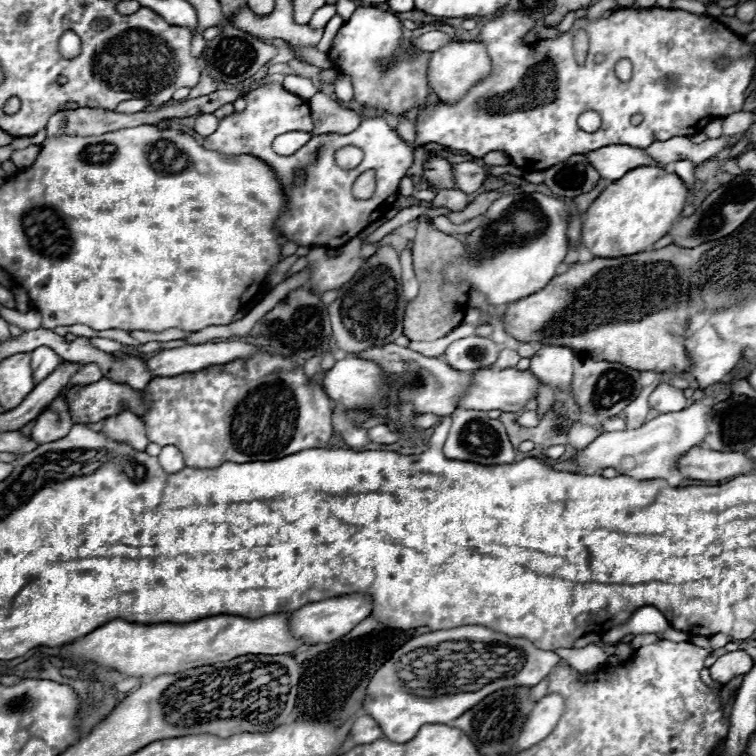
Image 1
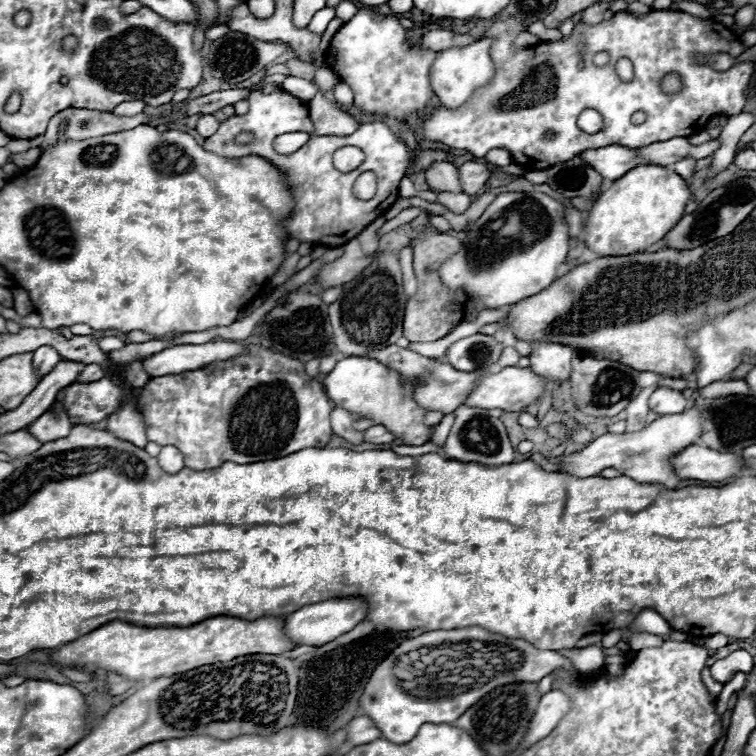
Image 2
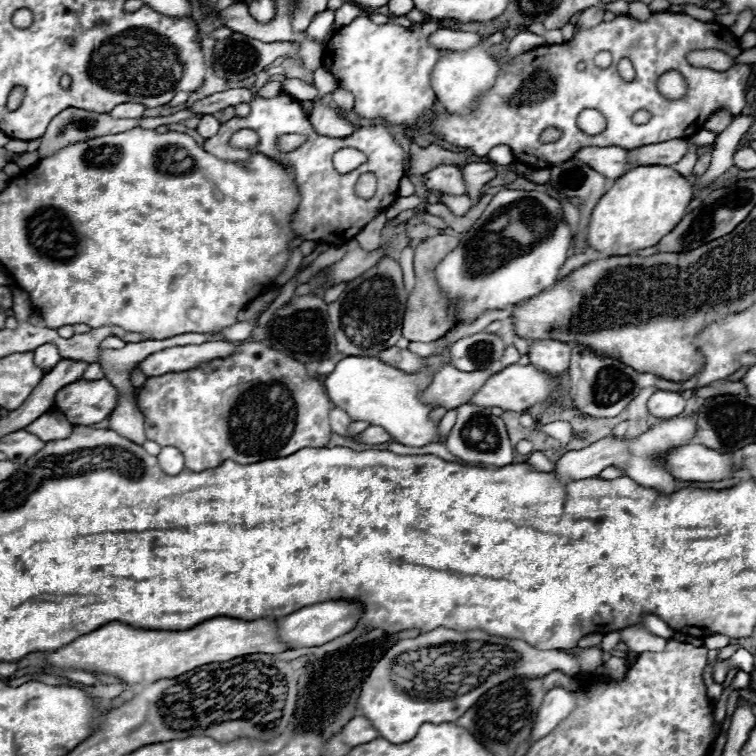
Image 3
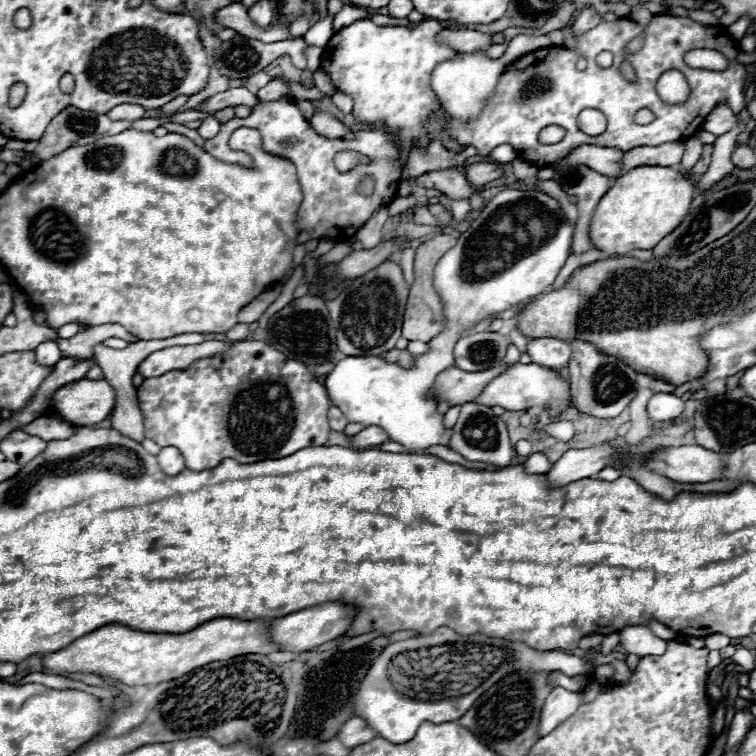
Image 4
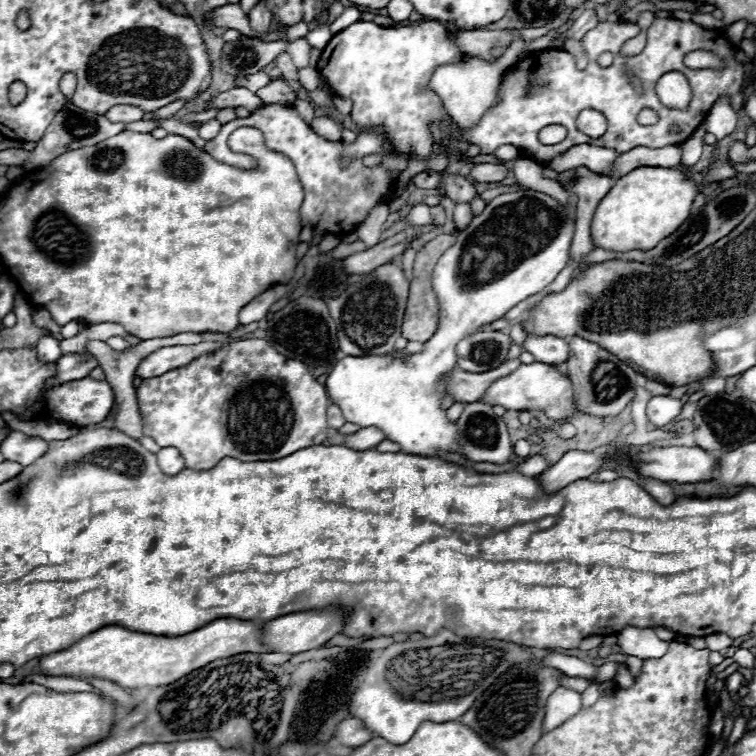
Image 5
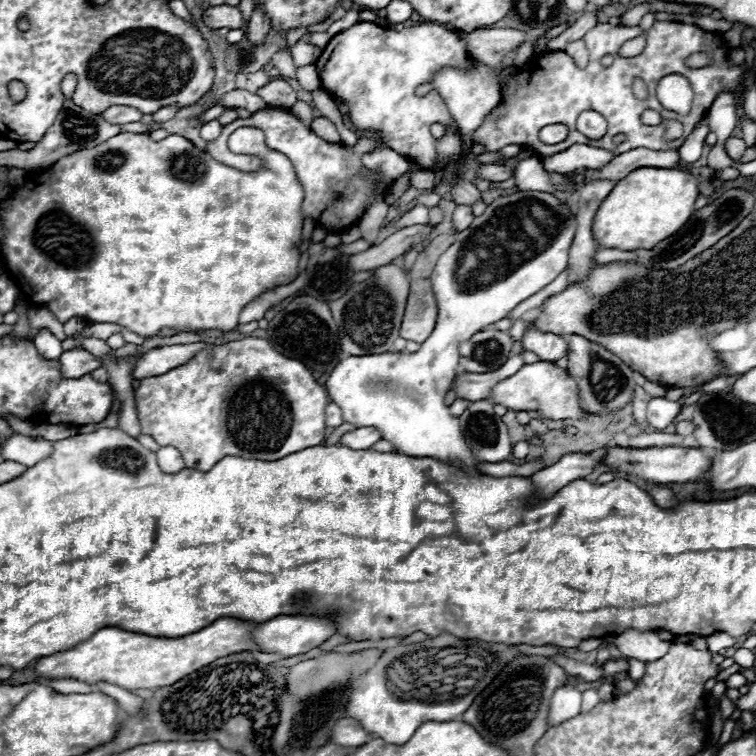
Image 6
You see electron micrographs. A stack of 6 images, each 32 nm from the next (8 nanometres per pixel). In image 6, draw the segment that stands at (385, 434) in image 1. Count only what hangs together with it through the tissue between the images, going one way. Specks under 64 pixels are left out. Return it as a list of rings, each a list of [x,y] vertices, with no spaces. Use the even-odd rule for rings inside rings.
[[[356,428],[356,430],[346,432],[346,434],[340,438],[340,444],[342,444],[342,446],[348,446],[348,448],[354,448],[354,450],[368,450],[368,448],[372,448],[380,438],[382,438],[380,432],[374,430],[374,428]]]

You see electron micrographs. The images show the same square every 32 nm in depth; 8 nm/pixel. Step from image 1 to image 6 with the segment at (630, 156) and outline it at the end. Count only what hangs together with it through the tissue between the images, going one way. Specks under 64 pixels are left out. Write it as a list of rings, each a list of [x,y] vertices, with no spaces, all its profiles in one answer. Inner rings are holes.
[[[572,144],[570,148],[566,148],[558,154],[542,158],[542,164],[548,172],[568,174],[568,172],[576,172],[580,168],[596,170],[596,166],[604,166],[604,162],[610,162],[612,158],[614,158],[614,154],[608,150],[594,148],[588,144]]]

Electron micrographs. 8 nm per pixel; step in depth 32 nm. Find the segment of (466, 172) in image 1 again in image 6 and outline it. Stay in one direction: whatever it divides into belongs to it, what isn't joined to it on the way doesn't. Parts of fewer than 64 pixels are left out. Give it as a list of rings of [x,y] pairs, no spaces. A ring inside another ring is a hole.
[[[486,164],[486,166],[480,166],[476,170],[476,174],[480,178],[486,178],[486,180],[492,180],[492,182],[500,182],[500,180],[508,180],[514,170],[508,168],[508,166],[494,166],[494,164]]]

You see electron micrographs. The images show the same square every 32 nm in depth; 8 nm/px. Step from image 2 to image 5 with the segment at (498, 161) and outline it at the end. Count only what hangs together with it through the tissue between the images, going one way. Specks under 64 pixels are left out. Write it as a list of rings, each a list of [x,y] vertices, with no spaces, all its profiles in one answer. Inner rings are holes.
[[[500,146],[500,148],[494,152],[494,156],[496,156],[500,162],[514,160],[514,158],[518,158],[518,154],[520,154],[520,150],[518,150],[516,146]]]

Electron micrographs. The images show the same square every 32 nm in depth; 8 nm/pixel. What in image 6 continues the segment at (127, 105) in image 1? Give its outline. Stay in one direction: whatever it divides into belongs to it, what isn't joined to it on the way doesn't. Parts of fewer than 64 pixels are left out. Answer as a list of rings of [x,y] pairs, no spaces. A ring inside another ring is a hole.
[[[110,106],[108,110],[104,110],[100,114],[102,120],[110,122],[110,124],[128,124],[128,122],[138,122],[142,118],[142,112],[130,106]]]

